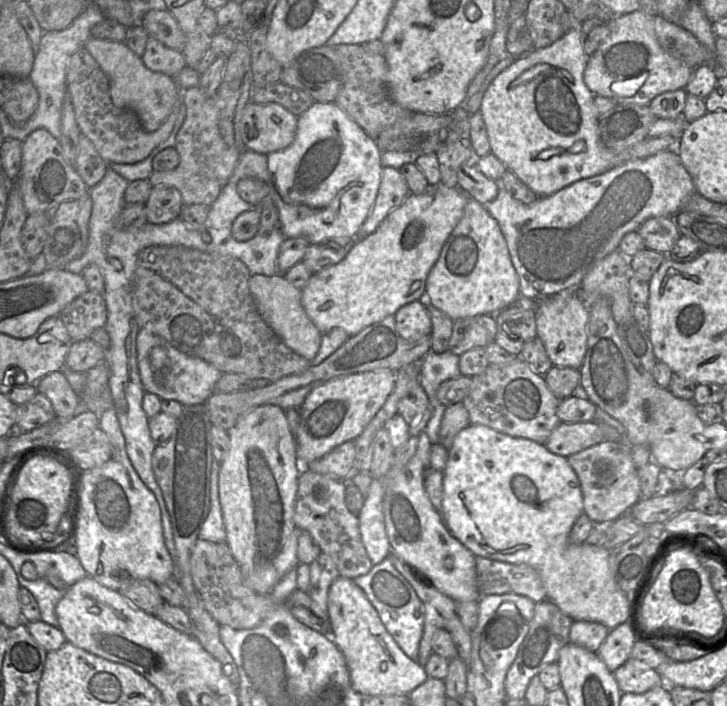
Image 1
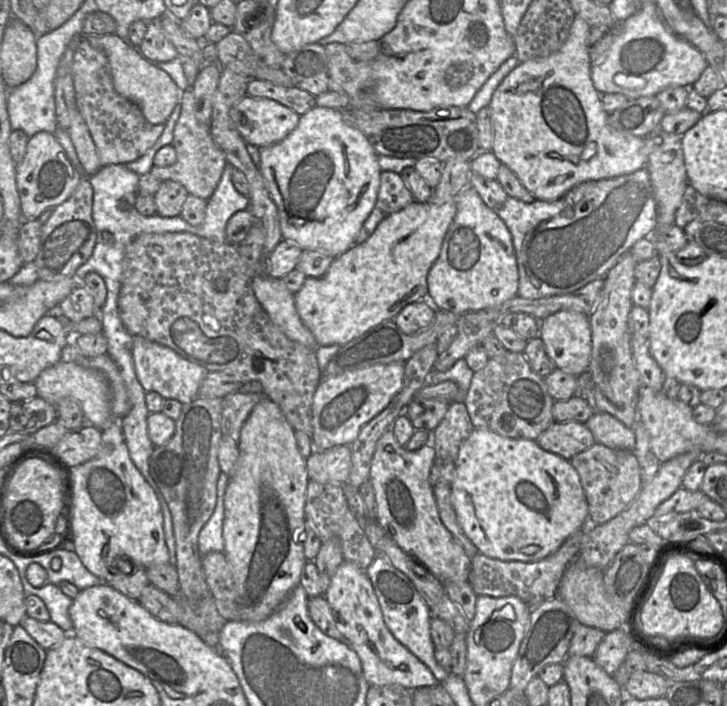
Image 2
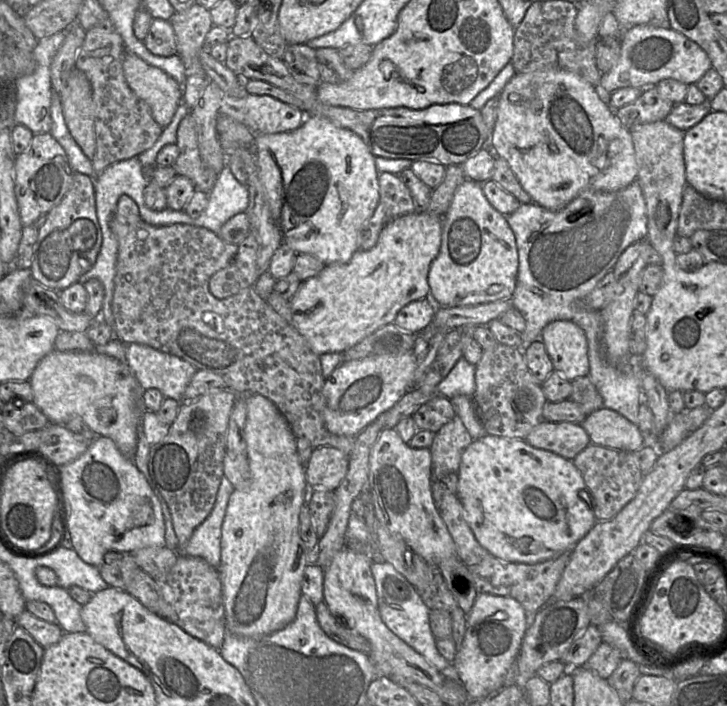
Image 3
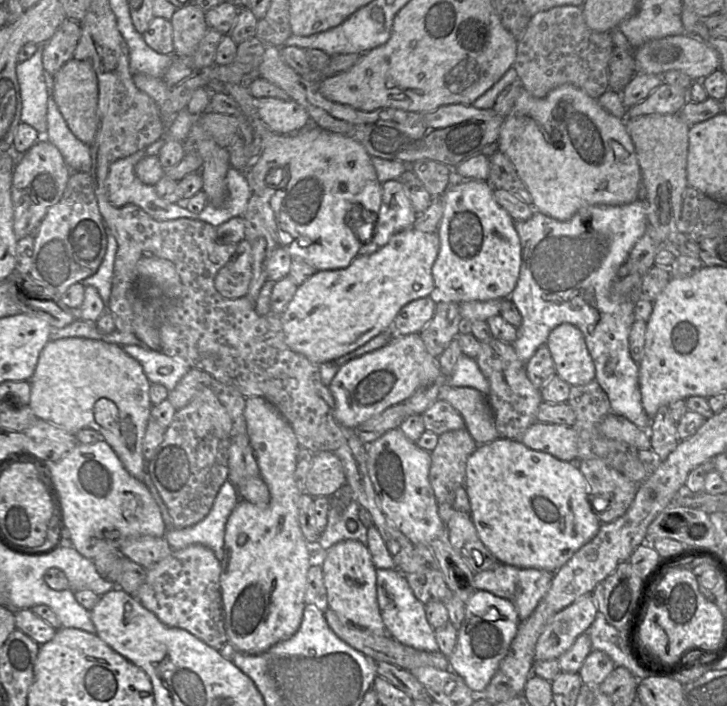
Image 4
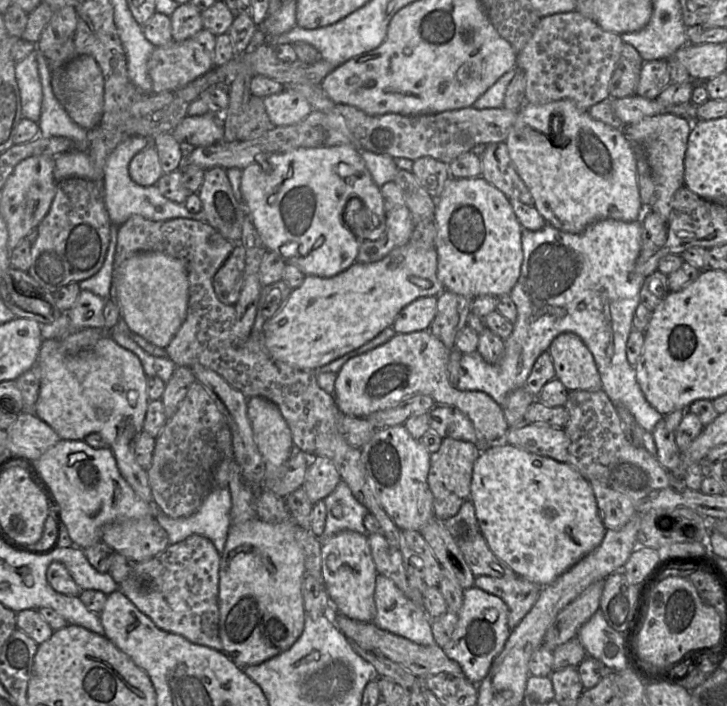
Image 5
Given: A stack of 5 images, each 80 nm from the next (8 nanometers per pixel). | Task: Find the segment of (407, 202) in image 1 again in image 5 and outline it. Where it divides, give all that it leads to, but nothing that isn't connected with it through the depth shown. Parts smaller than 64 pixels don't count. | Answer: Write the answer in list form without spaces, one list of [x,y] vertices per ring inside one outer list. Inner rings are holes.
[[[407,243],[380,261],[356,261],[333,277],[306,275],[302,284],[292,290],[282,310],[265,321],[265,345],[274,359],[297,369],[315,371],[392,326],[399,312],[414,300],[438,296],[444,290],[437,277],[435,246],[419,248]]]

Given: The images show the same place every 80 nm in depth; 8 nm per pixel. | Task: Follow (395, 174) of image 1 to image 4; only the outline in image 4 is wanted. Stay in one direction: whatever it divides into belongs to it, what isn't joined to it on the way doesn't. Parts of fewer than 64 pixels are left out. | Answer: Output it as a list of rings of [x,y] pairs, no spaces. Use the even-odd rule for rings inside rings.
[[[388,180],[381,184],[382,204],[373,229],[363,226],[360,231],[360,256],[368,256],[384,247],[391,237],[399,232],[413,228],[418,214],[414,210],[405,187],[398,180]],[[368,230],[368,233],[366,233]],[[364,238],[364,240],[362,239]]]

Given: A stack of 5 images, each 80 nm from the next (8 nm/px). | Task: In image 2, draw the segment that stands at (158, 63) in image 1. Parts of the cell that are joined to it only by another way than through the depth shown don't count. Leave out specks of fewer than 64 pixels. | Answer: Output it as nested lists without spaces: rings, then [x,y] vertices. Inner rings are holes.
[[[157,21],[148,22],[145,37],[138,49],[152,63],[169,62],[179,56]]]

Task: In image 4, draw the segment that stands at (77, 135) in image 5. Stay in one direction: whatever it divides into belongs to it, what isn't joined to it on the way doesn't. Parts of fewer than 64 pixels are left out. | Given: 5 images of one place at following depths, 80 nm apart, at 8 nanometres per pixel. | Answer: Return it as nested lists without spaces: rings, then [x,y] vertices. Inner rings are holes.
[[[46,71],[45,83],[48,92],[47,130],[43,137],[57,147],[72,172],[90,173],[90,146],[80,141],[69,129],[54,99],[53,76]]]

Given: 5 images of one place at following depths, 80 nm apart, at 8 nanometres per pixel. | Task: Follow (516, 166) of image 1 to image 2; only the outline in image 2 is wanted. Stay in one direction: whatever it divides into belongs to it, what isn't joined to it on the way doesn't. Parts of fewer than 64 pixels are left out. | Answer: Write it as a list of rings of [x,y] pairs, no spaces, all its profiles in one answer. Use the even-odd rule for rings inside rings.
[[[575,15],[562,47],[546,58],[519,63],[496,88],[487,106],[492,126],[491,152],[516,175],[536,200],[552,202],[583,182],[631,174],[646,166],[653,149],[647,137],[623,134],[609,125],[601,94],[591,80],[590,28],[585,20]]]

